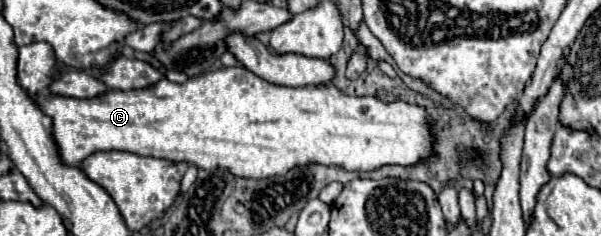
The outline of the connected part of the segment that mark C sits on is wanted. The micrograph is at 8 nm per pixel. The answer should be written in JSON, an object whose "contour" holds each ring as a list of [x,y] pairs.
{"contour":[[[225,67],[203,73],[187,83],[159,81],[147,89],[107,91],[95,99],[43,97],[35,95],[39,107],[53,117],[53,137],[63,163],[81,165],[85,157],[97,151],[129,151],[169,161],[193,163],[201,169],[225,167],[237,177],[263,179],[287,173],[295,165],[337,165],[349,171],[373,171],[381,165],[413,165],[427,159],[431,149],[431,123],[425,109],[403,101],[383,103],[377,97],[349,97],[333,85],[329,87],[281,87],[267,83],[245,67]]]}

